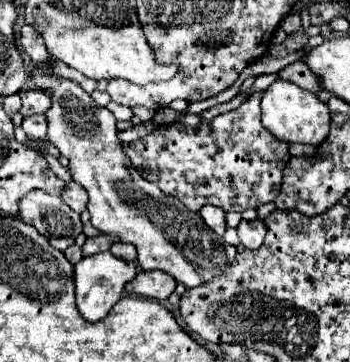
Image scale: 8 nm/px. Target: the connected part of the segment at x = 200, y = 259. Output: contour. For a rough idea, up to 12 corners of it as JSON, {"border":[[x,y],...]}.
{"border":[[49,65],[47,139],[93,227],[187,287],[237,255],[137,173],[113,113]]}

